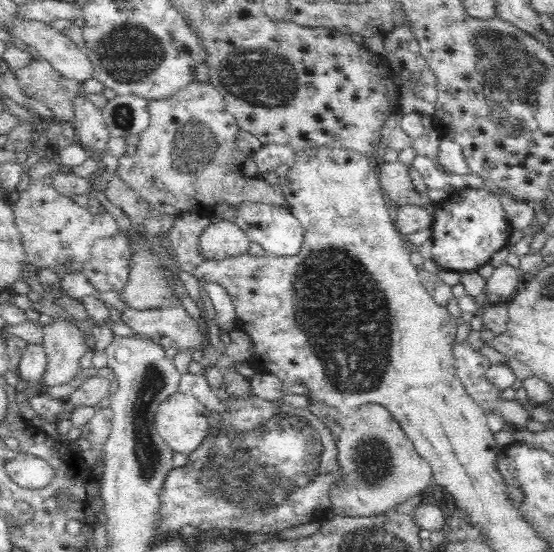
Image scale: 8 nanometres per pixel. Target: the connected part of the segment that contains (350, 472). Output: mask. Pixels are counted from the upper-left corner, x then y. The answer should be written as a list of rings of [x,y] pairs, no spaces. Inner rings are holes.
[[[309,400],[307,408],[326,423],[338,444],[338,461],[344,472],[344,481],[340,485],[333,485],[330,490],[331,510],[335,515],[371,516],[387,512],[411,496],[426,495],[428,498],[429,486],[432,481],[432,466],[417,453],[413,442],[385,407],[369,404],[343,414],[333,407]]]

